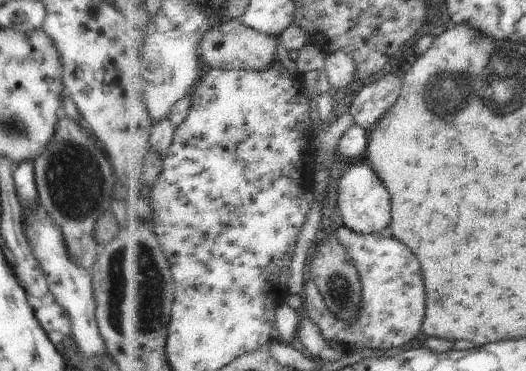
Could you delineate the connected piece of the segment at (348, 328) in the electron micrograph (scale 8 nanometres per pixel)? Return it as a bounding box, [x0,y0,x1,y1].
[302,224,426,352]

